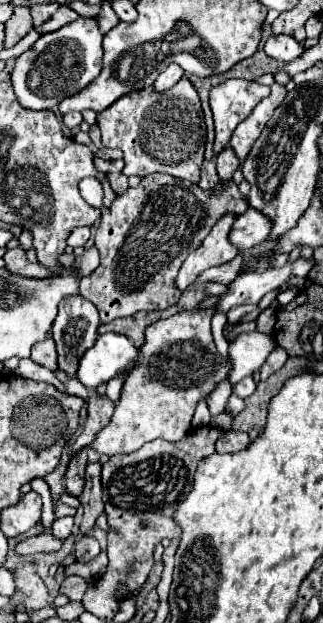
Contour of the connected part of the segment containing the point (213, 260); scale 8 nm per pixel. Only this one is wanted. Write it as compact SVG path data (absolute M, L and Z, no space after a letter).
M224 215L206 235L204 243L196 251L192 251L192 255L188 255L188 259L182 263L176 275L176 287L180 291L186 291L202 271L216 265L224 265L236 257L238 249L228 241L228 233L234 219L234 215Z

